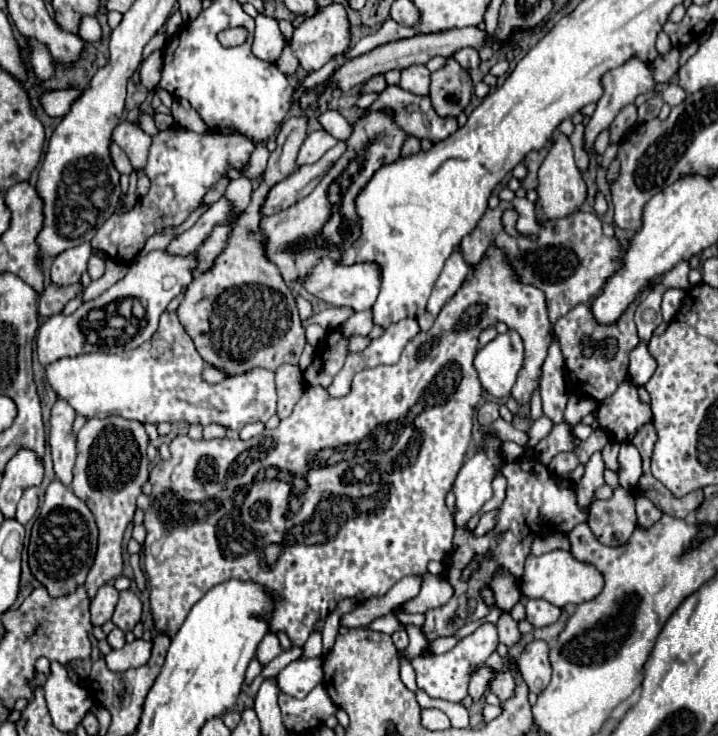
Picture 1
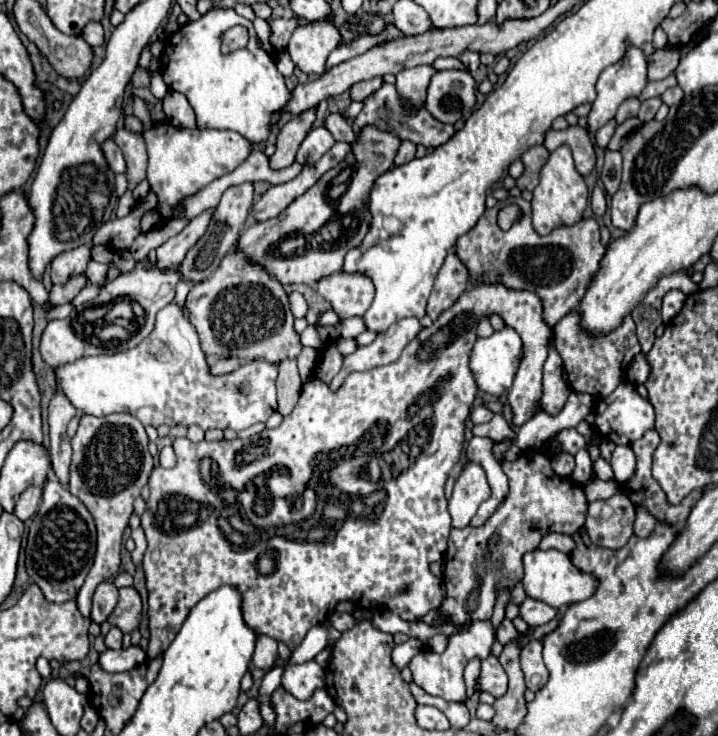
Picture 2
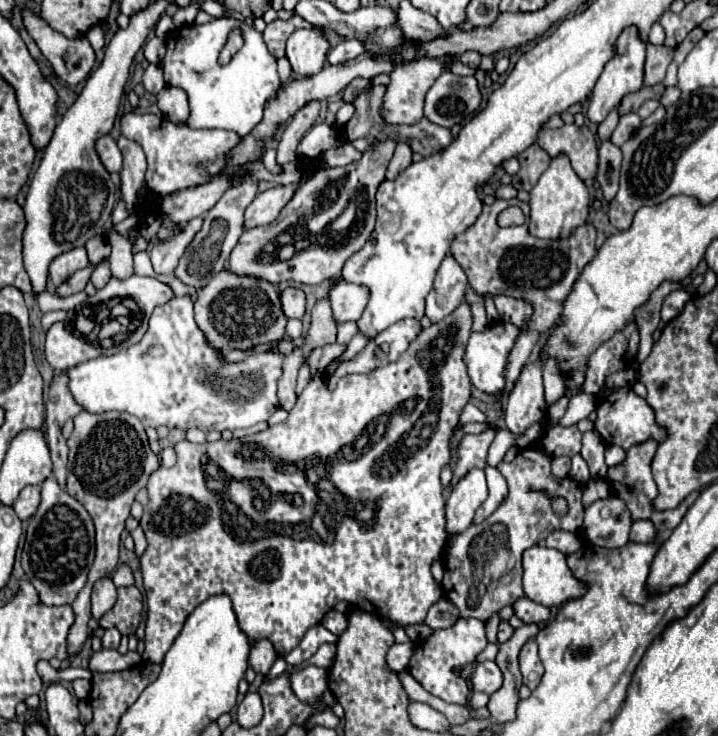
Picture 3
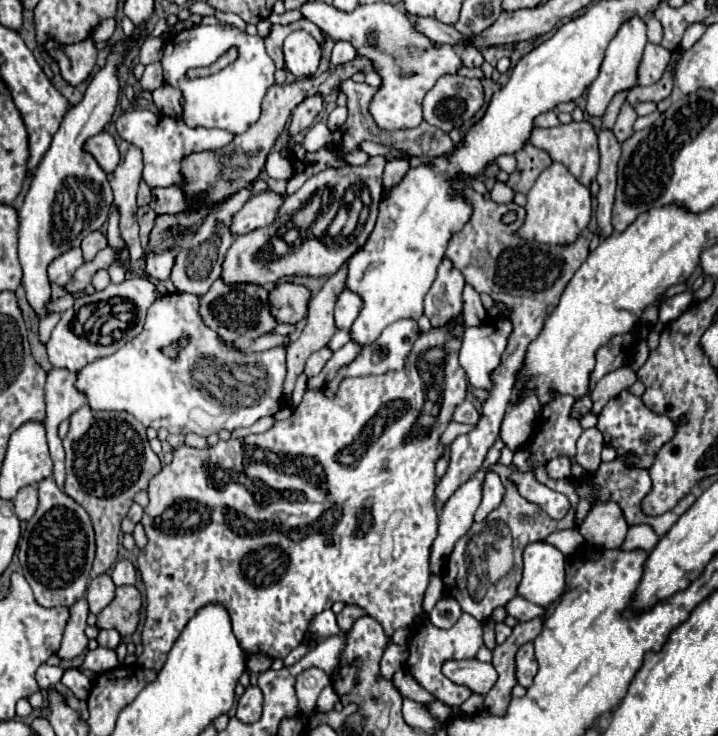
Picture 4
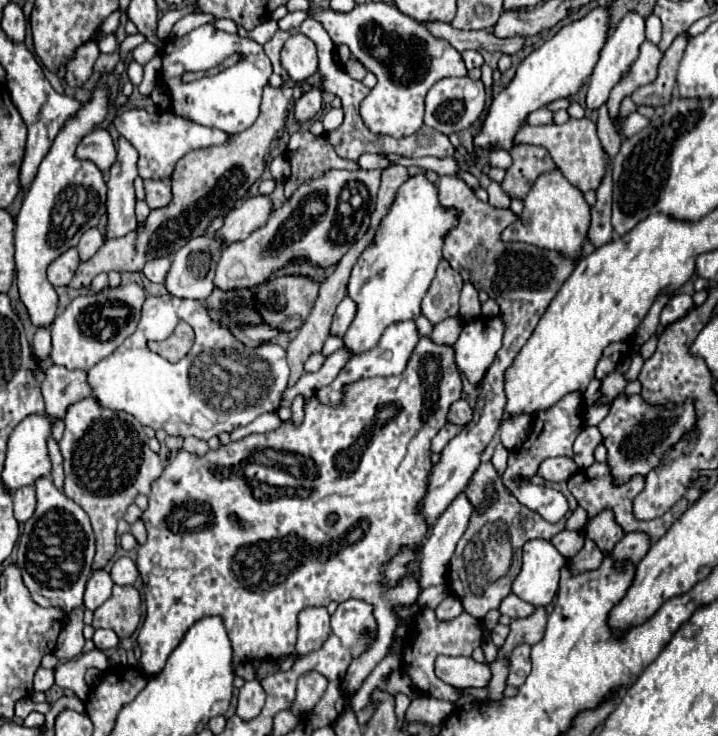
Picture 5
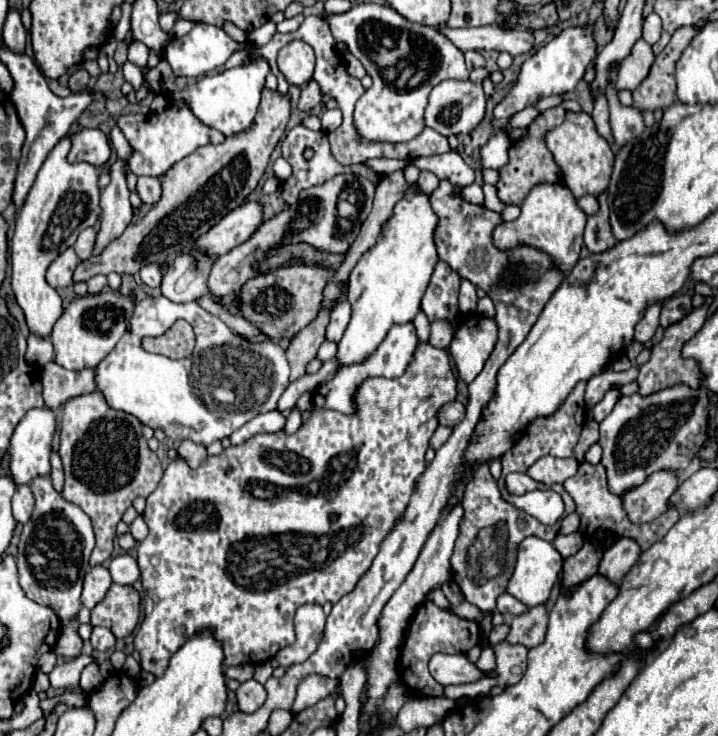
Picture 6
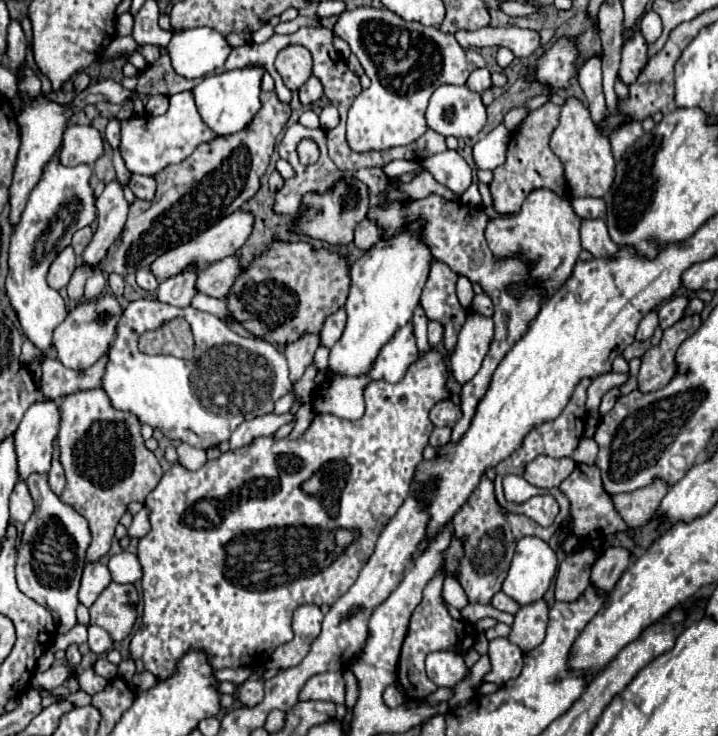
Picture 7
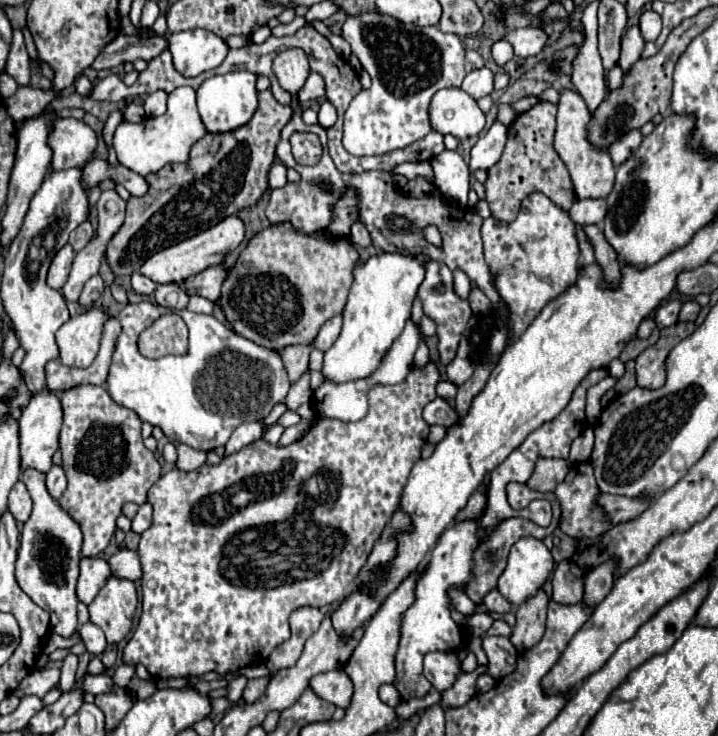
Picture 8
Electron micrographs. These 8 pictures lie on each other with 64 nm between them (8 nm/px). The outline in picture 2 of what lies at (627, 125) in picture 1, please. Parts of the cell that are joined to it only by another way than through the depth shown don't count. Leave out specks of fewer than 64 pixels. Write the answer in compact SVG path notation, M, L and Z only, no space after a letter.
M628 100L628 102L624 102L624 104L618 108L616 124L622 124L626 118L636 116L636 114L638 114L638 108L640 108L640 102L638 102L638 100Z

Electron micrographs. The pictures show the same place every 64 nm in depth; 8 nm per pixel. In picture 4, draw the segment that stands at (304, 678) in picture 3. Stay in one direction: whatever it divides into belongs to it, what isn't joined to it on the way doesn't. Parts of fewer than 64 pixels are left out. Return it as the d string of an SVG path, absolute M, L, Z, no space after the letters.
M308 668L296 676L296 696L304 714L310 714L316 706L320 692L330 684L330 676L320 668Z

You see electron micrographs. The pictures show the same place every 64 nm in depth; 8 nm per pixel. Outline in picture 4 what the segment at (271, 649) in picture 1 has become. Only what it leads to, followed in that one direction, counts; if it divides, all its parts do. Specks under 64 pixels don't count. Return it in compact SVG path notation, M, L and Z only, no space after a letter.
M256 652L256 654L250 654L246 666L250 668L250 672L262 674L262 672L270 670L270 666L272 666L272 658L270 658L266 652Z

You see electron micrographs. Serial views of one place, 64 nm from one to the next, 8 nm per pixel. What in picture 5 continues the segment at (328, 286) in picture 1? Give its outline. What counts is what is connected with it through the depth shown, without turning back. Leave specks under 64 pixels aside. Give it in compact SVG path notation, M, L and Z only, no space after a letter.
M346 296L340 304L338 304L338 316L334 316L334 322L332 322L332 334L338 334L338 336L344 336L344 332L348 330L348 326L352 324L356 316L356 302Z

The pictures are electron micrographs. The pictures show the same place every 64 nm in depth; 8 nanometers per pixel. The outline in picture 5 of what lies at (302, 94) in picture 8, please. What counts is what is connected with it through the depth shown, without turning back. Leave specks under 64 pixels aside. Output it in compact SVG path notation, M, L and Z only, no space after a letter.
M314 88L310 92L306 92L298 102L296 102L296 108L294 108L294 118L298 124L304 124L308 120L314 118L316 112L320 112L320 100L322 100L322 92L320 88Z

